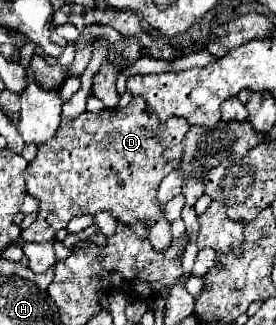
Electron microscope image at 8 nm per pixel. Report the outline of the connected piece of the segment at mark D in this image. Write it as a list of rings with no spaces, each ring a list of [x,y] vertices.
[[[132,99],[130,105],[122,111],[84,111],[76,121],[62,121],[54,139],[50,143],[38,145],[38,155],[26,167],[26,191],[28,195],[40,201],[38,219],[22,233],[22,241],[52,241],[56,231],[66,229],[68,221],[78,215],[94,215],[96,211],[110,211],[118,221],[130,225],[144,221],[151,228],[148,240],[157,251],[167,249],[171,242],[171,226],[156,199],[160,181],[180,165],[184,153],[184,139],[190,125],[182,117],[170,117],[166,123],[160,123],[158,117],[148,109],[144,99]]]

